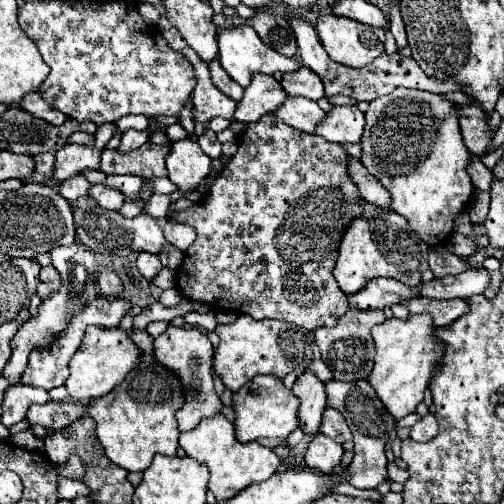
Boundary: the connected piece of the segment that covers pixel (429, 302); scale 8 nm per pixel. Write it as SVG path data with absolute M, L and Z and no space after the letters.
M414 298L402 302L410 314L420 314L420 312L430 312L434 316L436 326L450 326L456 318L462 314L470 312L470 302L462 298L454 300L436 300L436 298Z

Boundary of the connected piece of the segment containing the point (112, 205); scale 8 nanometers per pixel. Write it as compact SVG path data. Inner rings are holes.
M102 184L92 186L88 194L90 194L90 198L94 198L98 202L98 206L102 206L106 210L118 210L126 200L122 196L122 192L114 190L114 188L108 188L108 186L102 186Z

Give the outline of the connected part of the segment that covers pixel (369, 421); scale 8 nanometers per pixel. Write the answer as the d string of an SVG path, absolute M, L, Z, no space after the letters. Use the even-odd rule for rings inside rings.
M330 380L326 382L326 394L328 394L328 406L338 410L346 418L354 434L354 460L346 468L346 478L342 478L342 482L348 482L354 488L362 488L362 490L376 488L388 476L384 446L388 434L396 430L396 420L390 418L390 412L386 410L386 406L382 406L382 400L378 398L378 394L374 394L374 388L370 386L368 380L356 380L356 382Z

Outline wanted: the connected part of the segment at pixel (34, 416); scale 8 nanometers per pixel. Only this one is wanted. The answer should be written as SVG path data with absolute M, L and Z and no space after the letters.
M48 400L46 404L38 406L32 404L26 414L26 422L30 426L44 426L48 430L64 430L66 426L74 424L74 420L88 416L86 406L82 402L54 402Z

